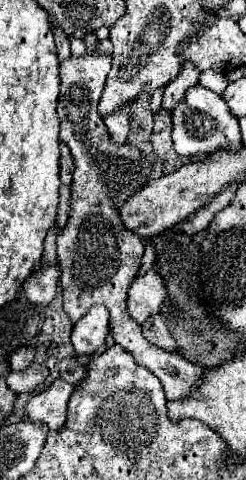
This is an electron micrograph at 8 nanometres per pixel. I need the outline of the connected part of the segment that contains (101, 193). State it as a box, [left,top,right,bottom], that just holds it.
[57,32,203,400]

